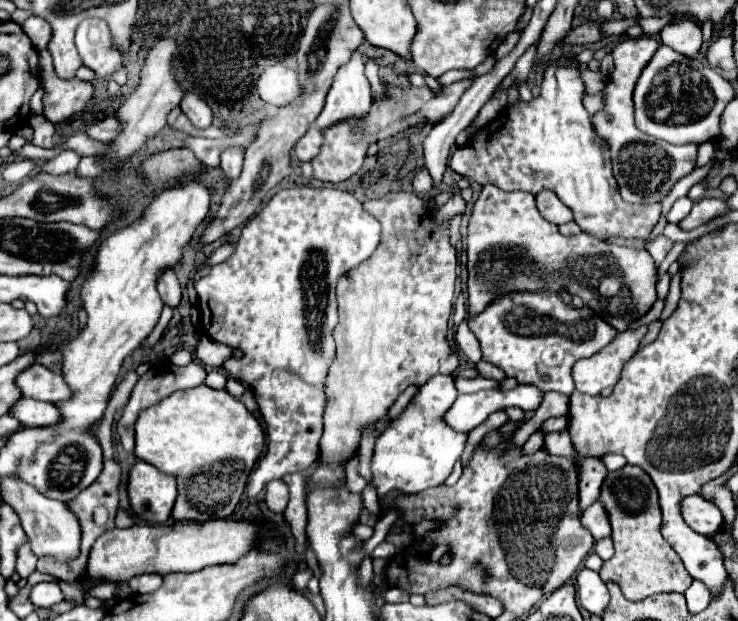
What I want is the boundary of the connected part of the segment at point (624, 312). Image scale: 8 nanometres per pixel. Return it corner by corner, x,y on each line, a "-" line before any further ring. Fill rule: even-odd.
486,185
478,201
474,203
470,225
468,225
470,315
480,313
498,295
504,295
516,289
518,291
536,291
542,287
550,291
570,289
572,295
578,293
590,309
600,313
616,331
622,333
630,327
630,323
634,323
638,317
650,311
650,307
658,299
656,283
658,283
658,267
654,259
648,255
648,251
610,245
586,233
564,237
558,233
556,225
550,225
550,221
546,221
538,213
538,209
534,209
532,193
522,193
522,191
506,193
494,185

